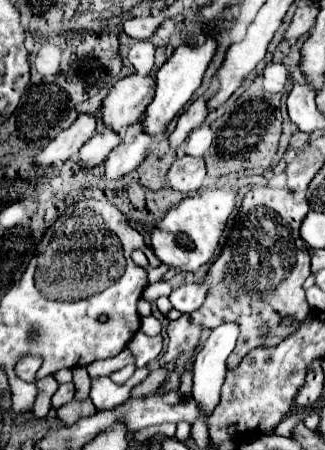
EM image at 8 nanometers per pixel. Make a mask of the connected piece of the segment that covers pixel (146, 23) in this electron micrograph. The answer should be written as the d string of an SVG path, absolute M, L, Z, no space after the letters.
M132 16L128 18L124 24L122 24L122 30L132 36L132 38L138 38L138 40L144 40L144 38L150 38L156 30L156 26L160 24L160 16Z

